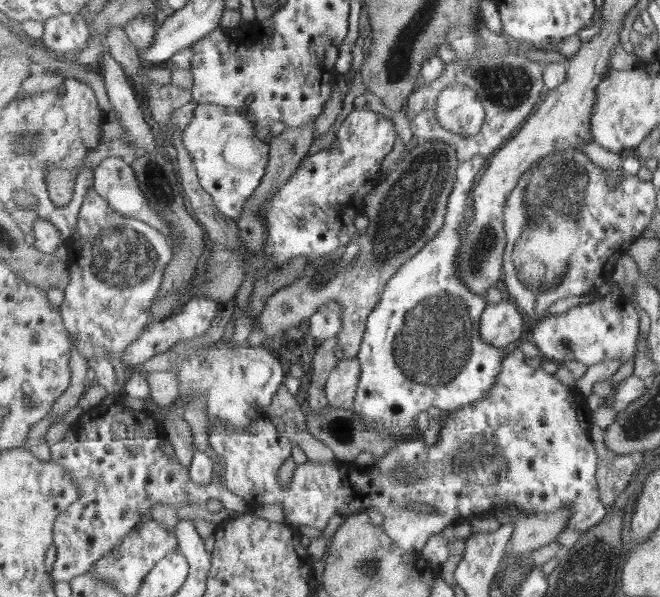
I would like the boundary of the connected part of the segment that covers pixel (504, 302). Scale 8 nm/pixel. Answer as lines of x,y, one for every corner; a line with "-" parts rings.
503,298
494,305
488,305
486,312
482,314
482,339
490,345
496,347
510,347
515,346
518,340
521,340
523,334
523,326
525,320
517,308
517,302
510,298

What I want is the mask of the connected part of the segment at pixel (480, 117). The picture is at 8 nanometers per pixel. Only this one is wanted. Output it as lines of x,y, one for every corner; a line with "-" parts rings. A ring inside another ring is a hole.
453,84
438,98
437,118
450,132
465,137
477,136
486,121
486,108
477,91

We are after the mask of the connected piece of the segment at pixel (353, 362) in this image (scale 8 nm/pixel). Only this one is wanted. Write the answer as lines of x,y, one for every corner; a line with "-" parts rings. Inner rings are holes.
358,357
341,359
331,371
326,384
326,395
331,406
354,409
362,366

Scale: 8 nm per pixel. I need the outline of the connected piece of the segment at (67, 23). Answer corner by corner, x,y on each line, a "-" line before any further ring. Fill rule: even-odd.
79,13
63,14
45,22
46,33
41,39
48,51
69,59
74,52
87,48
90,43
89,25

